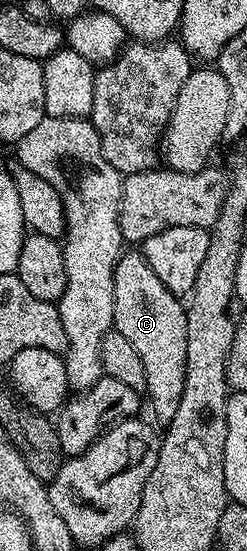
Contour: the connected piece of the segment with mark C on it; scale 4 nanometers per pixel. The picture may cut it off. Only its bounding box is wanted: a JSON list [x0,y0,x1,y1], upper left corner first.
[113,251,187,423]

